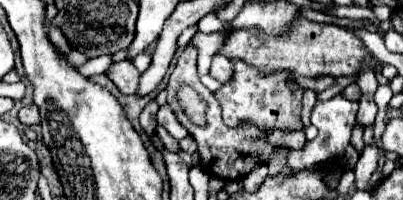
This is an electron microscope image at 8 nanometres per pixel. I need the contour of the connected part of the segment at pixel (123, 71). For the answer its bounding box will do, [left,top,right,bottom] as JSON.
[106,61,140,95]

